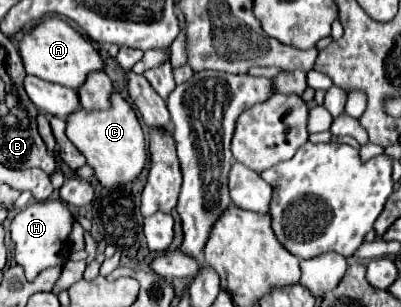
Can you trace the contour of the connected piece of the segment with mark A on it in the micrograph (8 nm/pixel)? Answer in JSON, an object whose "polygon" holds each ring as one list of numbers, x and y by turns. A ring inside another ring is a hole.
{"polygon":[[55,16,43,18,29,32,25,32,25,36,19,40,17,50,19,50,19,56,23,60,27,74,33,74,41,80,55,82,55,84,61,84,67,88,79,88,89,72,103,68,103,60,101,60,99,52,91,46,91,42,87,38,83,38,67,22,63,22,61,18,55,18]]}

